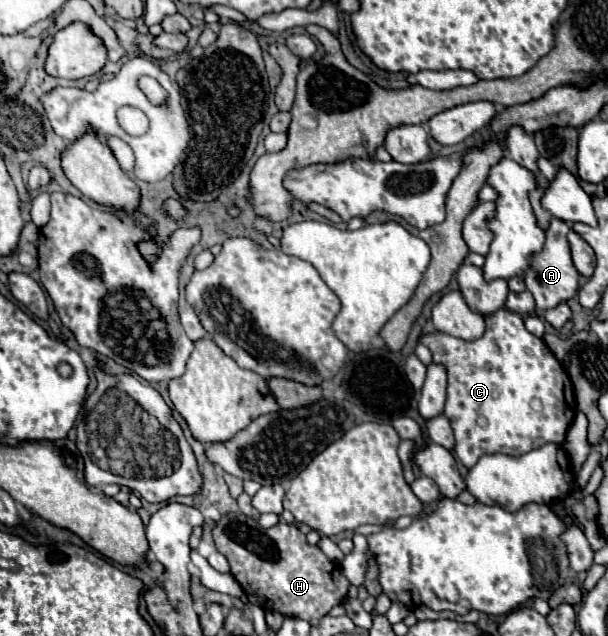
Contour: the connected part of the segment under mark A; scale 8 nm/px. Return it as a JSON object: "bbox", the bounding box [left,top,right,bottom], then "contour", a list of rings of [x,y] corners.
{"bbox":[522,217,580,311],"contour":[[[552,217],[550,227],[546,231],[546,245],[542,247],[540,253],[532,255],[532,265],[528,265],[526,273],[522,275],[526,289],[534,295],[536,305],[542,311],[556,307],[558,303],[574,297],[578,291],[578,285],[580,285],[578,283],[580,273],[572,265],[572,255],[568,249],[568,231],[570,231],[570,227],[564,225],[564,221],[556,221],[556,217]]]}

